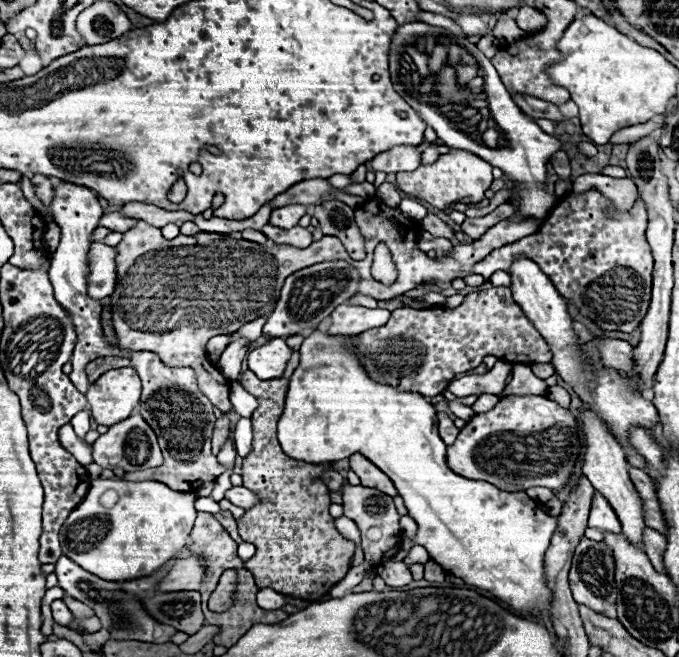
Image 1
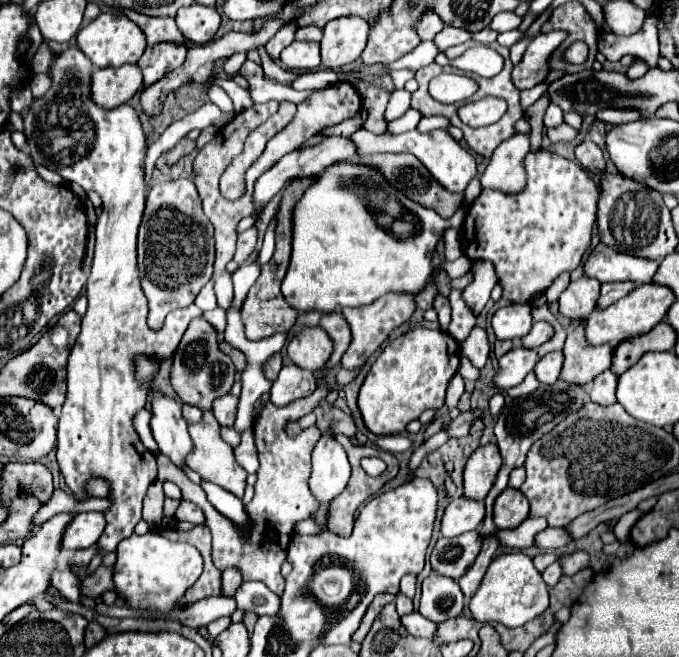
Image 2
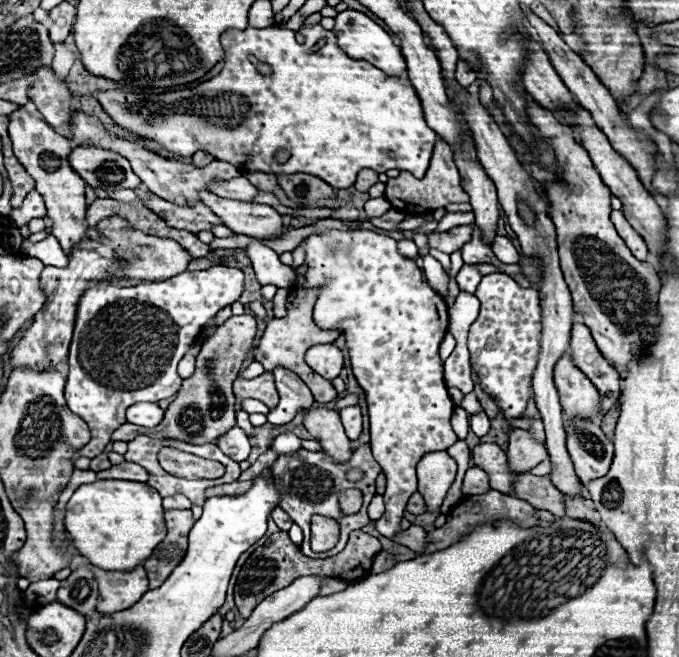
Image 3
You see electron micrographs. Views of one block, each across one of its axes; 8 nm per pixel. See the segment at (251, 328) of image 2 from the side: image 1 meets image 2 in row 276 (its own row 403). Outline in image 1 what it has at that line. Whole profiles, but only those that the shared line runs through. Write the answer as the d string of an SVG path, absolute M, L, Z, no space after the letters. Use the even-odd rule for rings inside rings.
M246 370L240 380L238 380L252 396L258 398L258 408L252 414L252 430L254 430L254 440L252 440L252 454L248 454L242 462L242 486L258 494L260 504L244 510L244 516L238 518L238 532L244 542L250 542L256 546L256 554L246 562L246 568L254 574L258 588L272 588L280 594L288 594L294 598L302 598L308 602L320 600L324 594L330 592L330 588L340 582L352 564L356 544L346 540L344 536L338 534L334 526L334 518L328 512L330 506L330 496L328 496L328 486L320 480L320 474L330 468L330 464L306 464L294 458L288 458L276 438L276 422L282 414L284 408L284 398L288 390L288 380L286 378L276 378L276 380L260 380L256 374Z

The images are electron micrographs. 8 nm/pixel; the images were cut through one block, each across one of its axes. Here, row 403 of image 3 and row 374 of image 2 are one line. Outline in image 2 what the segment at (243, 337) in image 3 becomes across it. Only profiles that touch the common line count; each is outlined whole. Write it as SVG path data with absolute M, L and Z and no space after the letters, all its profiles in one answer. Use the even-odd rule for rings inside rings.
M194 318L188 326L188 330L182 336L182 342L174 356L172 366L172 386L176 394L186 404L196 404L201 410L211 410L212 401L230 392L234 384L234 364L230 356L222 354L218 348L218 332L210 326L208 320ZM202 390L214 390L214 392L202 392Z

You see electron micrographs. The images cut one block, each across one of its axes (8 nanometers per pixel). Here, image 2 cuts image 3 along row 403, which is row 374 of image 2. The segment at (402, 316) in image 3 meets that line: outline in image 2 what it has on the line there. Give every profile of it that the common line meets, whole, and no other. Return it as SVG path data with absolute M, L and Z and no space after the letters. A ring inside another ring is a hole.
M414 328L392 340L372 364L358 394L358 408L372 434L402 434L410 420L424 410L444 406L444 392L458 370L460 348L450 334L430 328Z

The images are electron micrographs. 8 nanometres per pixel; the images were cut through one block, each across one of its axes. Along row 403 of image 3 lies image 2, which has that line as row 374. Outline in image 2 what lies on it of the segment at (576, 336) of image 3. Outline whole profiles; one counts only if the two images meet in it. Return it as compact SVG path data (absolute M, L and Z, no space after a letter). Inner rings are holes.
M612 370L602 372L602 376L598 376L592 384L592 390L590 390L592 402L602 404L602 406L614 404L616 402L616 382L618 382L618 376Z

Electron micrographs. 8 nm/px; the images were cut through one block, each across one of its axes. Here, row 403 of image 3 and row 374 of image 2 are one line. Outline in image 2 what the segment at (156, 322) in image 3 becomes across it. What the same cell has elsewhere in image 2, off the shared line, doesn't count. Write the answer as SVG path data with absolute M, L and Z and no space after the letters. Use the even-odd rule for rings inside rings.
M72 46L58 54L56 62L50 68L52 88L38 100L34 100L32 108L24 116L24 134L28 138L30 156L36 164L46 166L58 172L66 182L76 182L82 188L92 188L102 196L104 210L96 222L96 248L94 260L90 268L90 276L86 282L88 310L82 318L82 332L68 356L68 376L66 376L66 402L62 406L58 418L58 448L56 458L60 472L66 480L66 486L72 490L76 500L88 500L84 496L84 484L92 480L92 476L104 476L108 484L112 484L112 496L106 500L110 508L104 510L106 528L98 538L98 556L114 552L116 546L134 532L134 526L142 520L142 500L146 496L148 486L156 480L156 458L152 452L144 448L136 430L134 416L136 412L146 408L150 380L140 382L136 378L136 356L144 354L148 358L156 358L156 362L170 360L174 350L180 344L182 334L186 332L192 318L202 316L202 310L190 304L188 308L178 308L170 318L166 318L164 328L150 330L146 324L146 296L140 288L140 276L136 266L136 236L138 226L144 212L146 202L146 182L144 182L144 160L146 160L146 138L140 126L140 118L136 110L128 104L122 104L114 110L102 110L94 102L90 102L90 72L92 62L80 52L78 46Z

